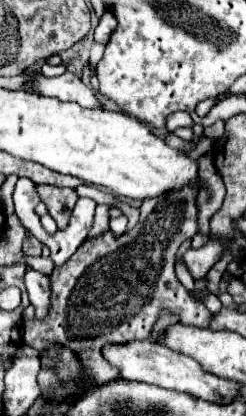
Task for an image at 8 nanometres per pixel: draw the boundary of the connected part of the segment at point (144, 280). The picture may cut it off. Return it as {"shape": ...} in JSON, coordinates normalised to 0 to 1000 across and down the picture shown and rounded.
{"shape":[[[748,445],[748,454],[699,454],[683,474],[618,474],[602,483],[577,483],[569,531],[528,560],[472,570],[455,565],[455,555],[439,555],[390,575],[350,575],[309,599],[309,608],[211,656],[203,762],[187,772],[138,767],[138,772],[89,776],[81,805],[89,805],[98,829],[130,829],[146,839],[195,839],[211,825],[244,825],[317,849],[333,877],[350,882],[358,906],[374,906],[382,916],[431,921],[480,906],[480,887],[447,882],[423,868],[423,858],[407,853],[415,829],[512,825],[537,815],[602,815],[618,800],[618,786],[634,781],[667,743],[699,748],[724,762],[724,772],[748,781],[846,786],[846,772],[862,772],[870,752],[854,752],[821,728],[789,728],[707,656],[707,618],[715,618],[732,584],[756,575],[780,575],[805,560],[797,474],[805,474],[805,459],[780,454],[780,445]]]}

